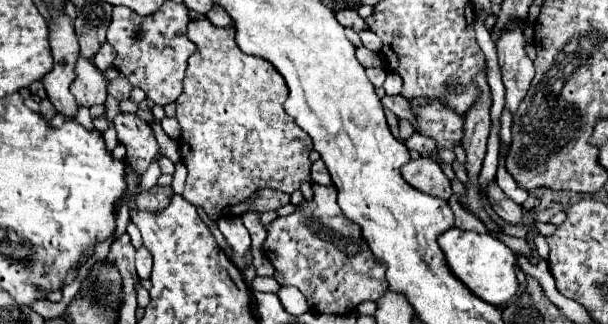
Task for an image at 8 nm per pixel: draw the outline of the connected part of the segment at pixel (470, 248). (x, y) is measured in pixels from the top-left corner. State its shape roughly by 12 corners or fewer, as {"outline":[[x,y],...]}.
{"outline":[[451,228],[445,264],[483,302],[517,294],[513,250]]}

